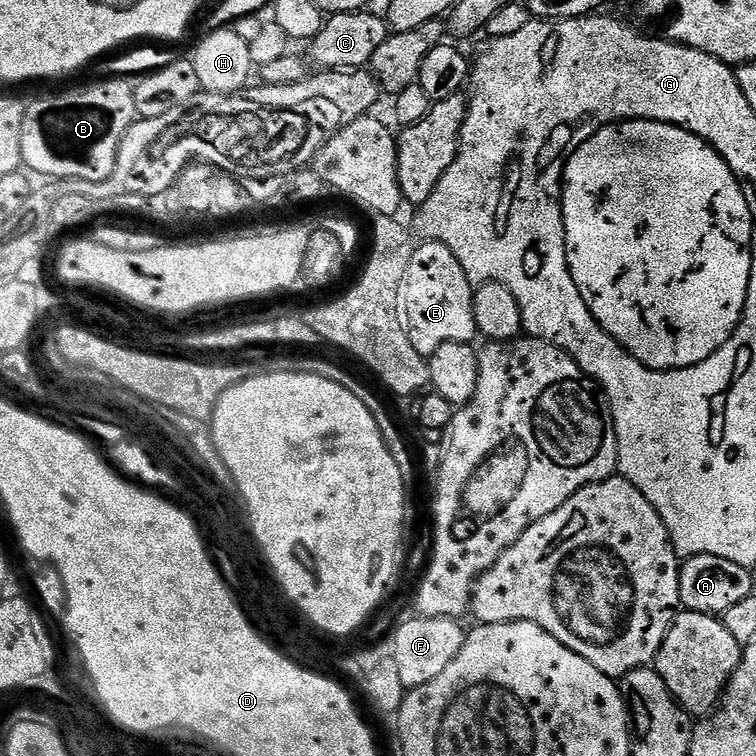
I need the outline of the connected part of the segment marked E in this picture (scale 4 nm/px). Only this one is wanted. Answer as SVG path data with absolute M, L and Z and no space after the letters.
M433 240L417 243L412 249L410 266L406 266L406 274L398 286L398 318L402 322L402 330L406 330L406 338L410 338L410 346L414 346L420 356L427 358L446 342L472 344L478 336L473 295L474 286L466 278L458 258L454 258L449 248Z

